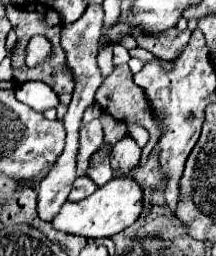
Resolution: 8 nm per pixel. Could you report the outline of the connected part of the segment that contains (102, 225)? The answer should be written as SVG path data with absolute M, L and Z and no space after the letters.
M128 176L112 178L110 182L100 186L92 196L84 198L82 202L66 202L62 206L62 210L52 218L52 226L56 230L68 232L68 234L78 234L78 236L88 236L88 238L114 236L114 234L122 232L124 228L128 228L140 216L142 206L144 206L142 190L144 188Z

